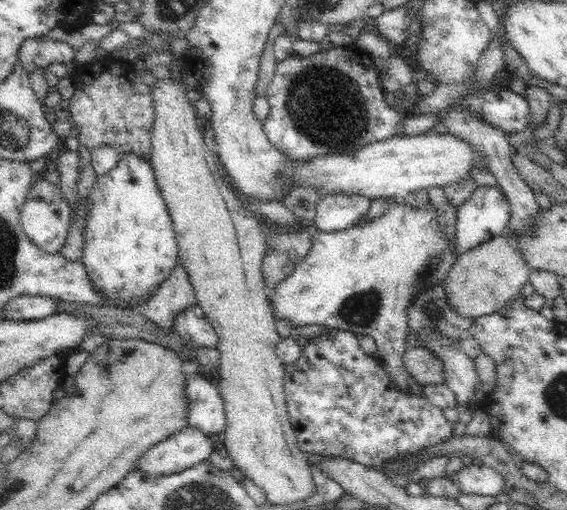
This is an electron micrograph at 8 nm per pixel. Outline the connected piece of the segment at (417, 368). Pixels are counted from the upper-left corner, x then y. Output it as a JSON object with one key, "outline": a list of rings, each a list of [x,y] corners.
{"outline":[[[425,347],[407,348],[402,356],[408,373],[421,385],[444,384],[443,361]]]}

